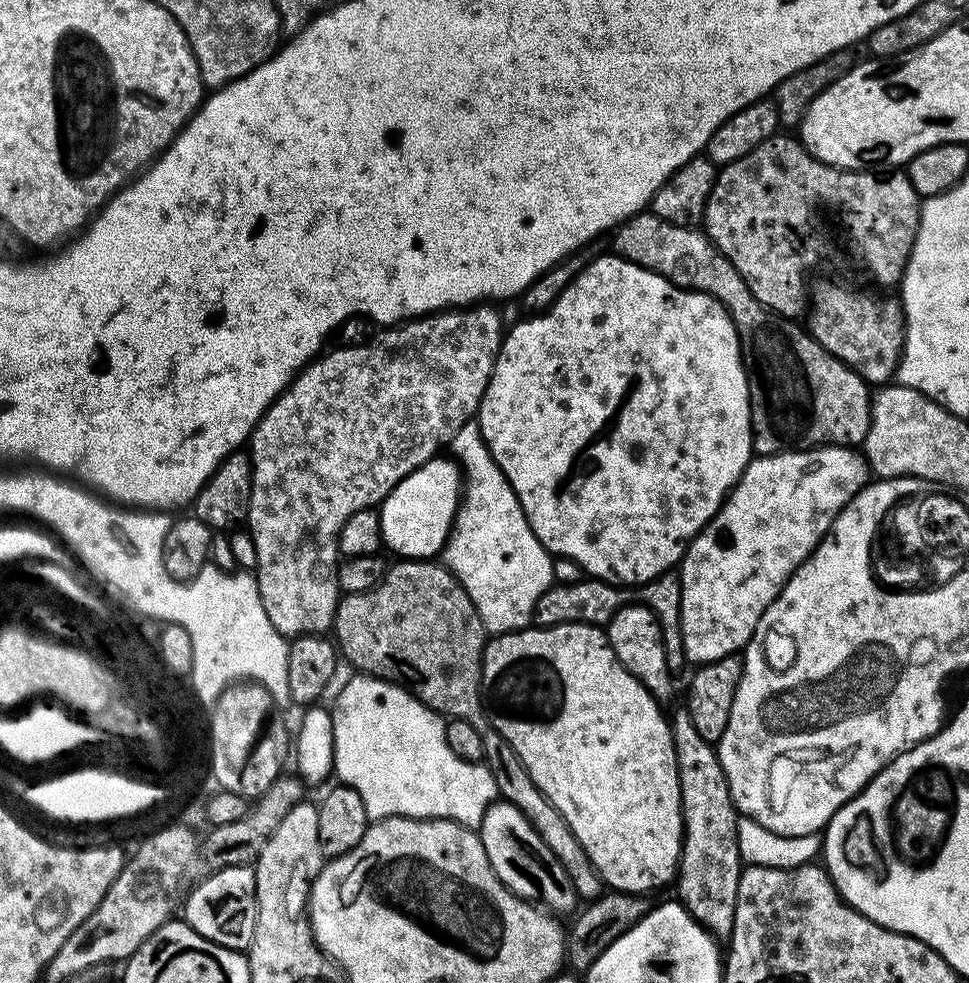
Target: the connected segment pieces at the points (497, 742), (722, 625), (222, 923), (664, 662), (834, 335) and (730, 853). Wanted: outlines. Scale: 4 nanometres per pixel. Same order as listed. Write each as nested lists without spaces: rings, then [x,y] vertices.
[[[404,558],[396,563],[400,564],[394,565],[393,568],[391,565],[378,582],[378,586],[365,592],[341,595],[331,631],[336,632],[334,640],[343,659],[345,656],[356,667],[357,673],[373,676],[375,680],[389,680],[392,684],[399,684],[421,700],[427,708],[440,713],[441,717],[470,722],[482,737],[483,761],[494,778],[497,793],[520,810],[555,857],[562,862],[563,869],[575,887],[577,897],[586,902],[598,898],[604,886],[596,869],[589,862],[584,847],[577,842],[564,816],[538,790],[536,783],[514,754],[513,748],[494,730],[487,718],[480,687],[486,629],[474,602],[470,602],[470,594],[466,594],[466,590],[443,563],[432,564],[436,562],[428,558]]]
[[[821,446],[779,452],[777,456],[753,459],[742,478],[728,494],[716,516],[693,538],[678,565],[682,586],[680,629],[684,659],[699,666],[735,656],[750,642],[762,614],[778,598],[784,583],[801,562],[819,546],[840,513],[869,483],[867,459],[859,451],[843,446]]]
[[[251,867],[222,868],[205,875],[204,880],[188,896],[183,919],[210,942],[223,948],[247,950],[254,938],[256,921],[256,874]]]
[[[629,602],[609,618],[606,635],[608,645],[614,650],[618,662],[622,662],[628,673],[638,678],[642,686],[646,686],[651,696],[656,697],[657,701],[664,702],[672,692],[674,674],[668,668],[668,650],[664,647],[662,626],[656,611],[646,604]]]
[[[840,284],[811,289],[807,331],[836,359],[855,370],[872,386],[884,386],[895,377],[904,354],[904,305],[899,299],[879,300],[866,292],[851,292]]]
[[[680,706],[676,713],[671,713],[672,741],[676,751],[676,765],[680,779],[680,813],[684,819],[684,841],[680,843],[680,866],[676,873],[674,889],[679,903],[696,919],[707,932],[711,932],[717,941],[724,942],[732,935],[734,910],[738,902],[738,882],[742,871],[742,861],[738,850],[738,826],[740,820],[736,804],[732,801],[726,770],[722,770],[720,755],[714,745],[706,742],[702,734],[690,722],[687,707]]]

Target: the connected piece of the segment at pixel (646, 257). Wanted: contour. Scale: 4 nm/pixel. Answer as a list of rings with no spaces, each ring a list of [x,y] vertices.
[[[645,210],[625,220],[615,229],[614,235],[616,237],[612,244],[616,247],[613,248],[615,255],[666,278],[677,288],[704,292],[707,296],[714,297],[730,314],[736,330],[758,324],[768,312],[762,302],[754,298],[750,286],[742,282],[738,270],[734,270],[732,263],[713,246],[703,231],[692,226],[674,226],[658,218],[651,210]]]

